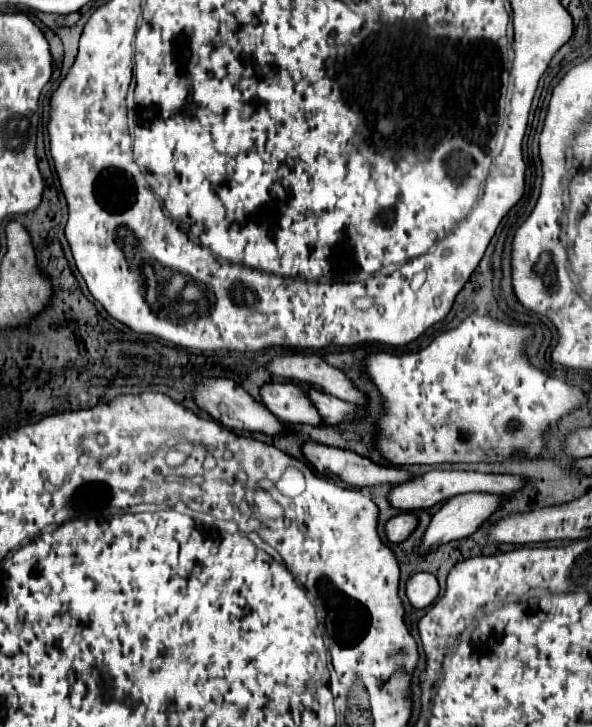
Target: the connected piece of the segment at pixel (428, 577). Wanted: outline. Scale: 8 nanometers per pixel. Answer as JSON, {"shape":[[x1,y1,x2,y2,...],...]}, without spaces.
{"shape":[[415,573,405,583,405,593,415,609,425,609,435,601,439,593,439,583,431,573]]}

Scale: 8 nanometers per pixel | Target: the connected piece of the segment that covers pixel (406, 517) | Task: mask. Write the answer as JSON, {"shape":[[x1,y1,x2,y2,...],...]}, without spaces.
{"shape":[[401,513,401,515,387,521,385,535,387,535,389,543,401,543,411,535,415,525,417,525,417,519,413,513]]}

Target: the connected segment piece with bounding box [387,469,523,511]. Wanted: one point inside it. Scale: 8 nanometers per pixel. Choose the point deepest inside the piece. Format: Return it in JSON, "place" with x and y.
{"place":[422,492]}

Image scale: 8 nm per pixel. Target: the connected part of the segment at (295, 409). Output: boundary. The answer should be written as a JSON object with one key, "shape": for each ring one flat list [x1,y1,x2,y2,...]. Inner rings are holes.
{"shape":[[265,383,259,387,261,403,281,421,319,425,321,417,313,411,309,399,295,383]]}

